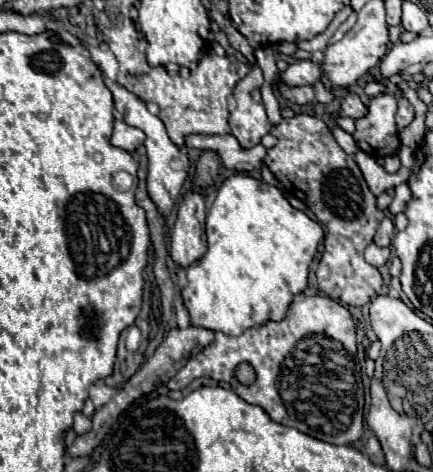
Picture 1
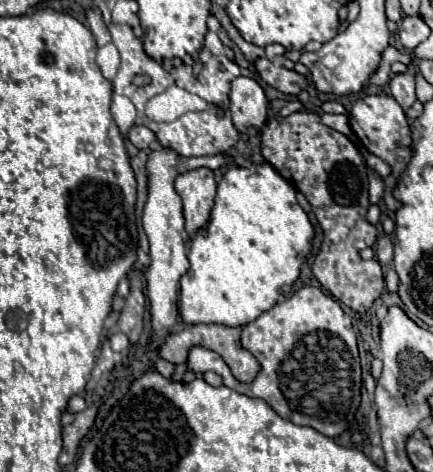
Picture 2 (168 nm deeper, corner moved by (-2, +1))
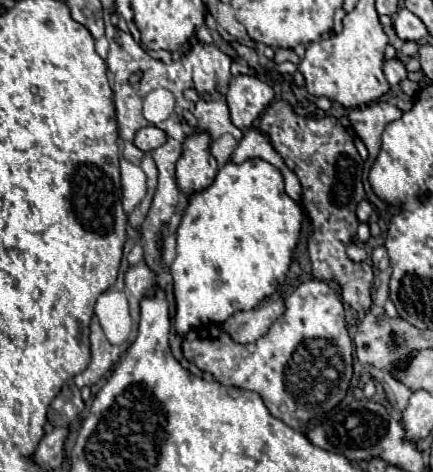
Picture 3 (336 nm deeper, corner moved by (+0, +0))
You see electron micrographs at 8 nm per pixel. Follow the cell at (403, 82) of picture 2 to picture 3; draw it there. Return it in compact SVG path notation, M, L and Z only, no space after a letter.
M397 58L393 60L385 60L385 66L383 66L383 72L385 72L385 78L391 86L397 86L401 80L407 78L407 70L405 70L405 64Z

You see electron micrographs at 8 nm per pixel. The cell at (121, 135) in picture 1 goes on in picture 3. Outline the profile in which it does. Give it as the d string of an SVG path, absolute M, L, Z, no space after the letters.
M145 126L145 128L141 128L137 134L135 134L135 146L139 148L139 150L143 150L143 152L151 152L151 150L155 150L157 146L161 146L163 142L167 140L167 136L165 136L165 132L163 130L159 130L159 128L155 128L155 126Z

